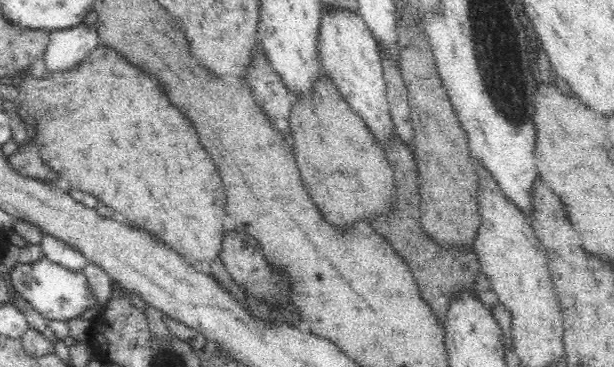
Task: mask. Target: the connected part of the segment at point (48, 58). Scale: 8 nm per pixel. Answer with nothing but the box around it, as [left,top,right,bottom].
[44,22,98,71]

